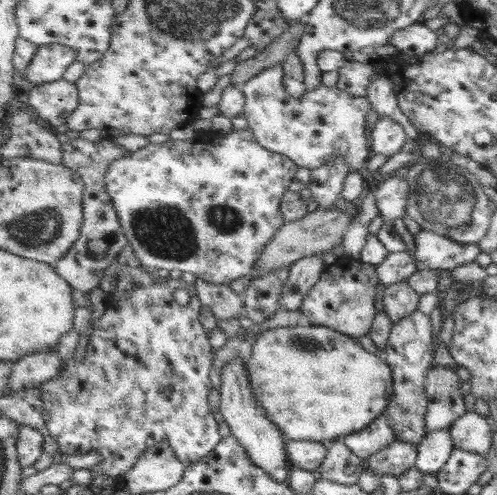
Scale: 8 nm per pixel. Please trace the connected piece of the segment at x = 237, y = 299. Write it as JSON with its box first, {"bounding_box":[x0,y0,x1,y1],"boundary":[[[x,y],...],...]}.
{"bounding_box":[195,278,244,320],"boundary":[[[197,278],[195,286],[201,302],[210,308],[217,319],[231,320],[244,315],[244,301],[241,290],[233,285],[215,284]]]}

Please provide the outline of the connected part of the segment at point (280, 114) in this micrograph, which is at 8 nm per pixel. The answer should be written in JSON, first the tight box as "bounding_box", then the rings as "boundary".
{"bounding_box":[242,65,372,172],"boundary":[[[276,65],[262,70],[242,88],[246,98],[244,117],[257,142],[312,171],[343,157],[351,170],[364,172],[371,156],[367,142],[367,114],[372,110],[371,101],[367,97],[353,96],[336,84],[332,87],[320,84],[307,90],[303,98],[293,98],[287,92],[284,76],[284,68]]]}

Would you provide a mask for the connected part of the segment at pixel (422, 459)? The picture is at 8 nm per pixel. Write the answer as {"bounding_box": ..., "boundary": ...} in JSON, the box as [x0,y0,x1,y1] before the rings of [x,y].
{"bounding_box":[416,430,456,476],"boundary":[[[438,430],[424,436],[418,444],[416,468],[423,474],[437,476],[456,448],[450,430]]]}

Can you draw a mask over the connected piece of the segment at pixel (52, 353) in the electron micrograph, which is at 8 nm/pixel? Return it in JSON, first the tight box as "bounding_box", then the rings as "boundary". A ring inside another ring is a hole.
{"bounding_box":[9,348,62,392],"boundary":[[[56,348],[29,353],[11,365],[9,388],[13,392],[40,387],[44,382],[57,378],[62,368]]]}

